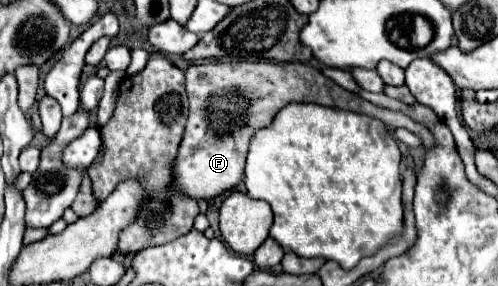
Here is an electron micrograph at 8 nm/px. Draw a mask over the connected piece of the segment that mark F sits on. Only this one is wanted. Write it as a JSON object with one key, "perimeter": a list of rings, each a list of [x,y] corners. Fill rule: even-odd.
{"perimeter":[[[214,62],[192,64],[186,70],[186,92],[190,98],[190,116],[186,122],[180,154],[174,168],[174,186],[192,198],[214,198],[224,190],[234,188],[244,178],[244,164],[250,140],[256,130],[272,124],[280,108],[290,102],[318,102],[378,118],[392,128],[408,128],[429,150],[434,146],[434,136],[428,128],[412,122],[406,114],[382,110],[372,106],[354,92],[344,90],[332,78],[324,76],[318,68],[302,62]]]}

